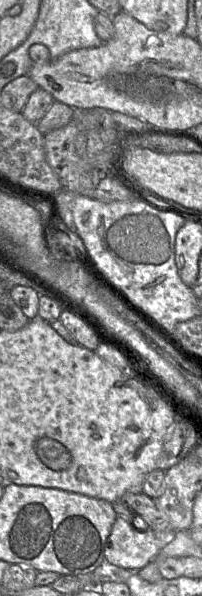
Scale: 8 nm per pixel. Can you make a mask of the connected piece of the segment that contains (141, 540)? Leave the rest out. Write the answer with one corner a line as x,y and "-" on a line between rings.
117,517
104,549
106,562
138,572
157,557
161,539
153,531
137,531
126,519

